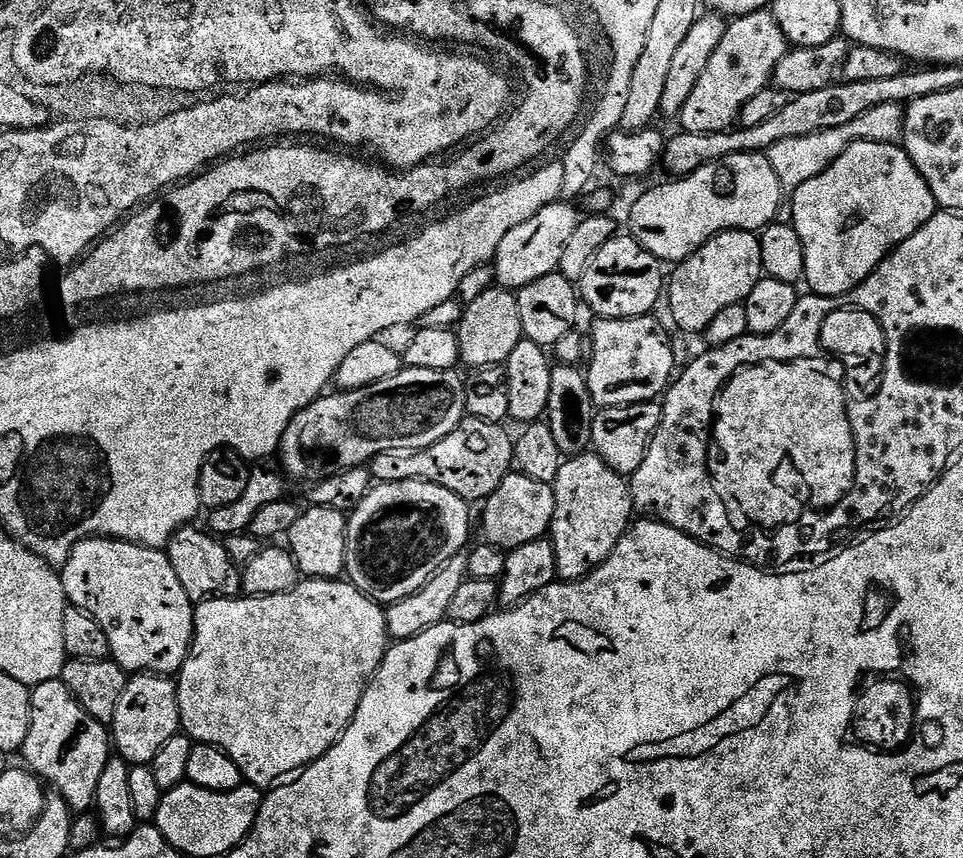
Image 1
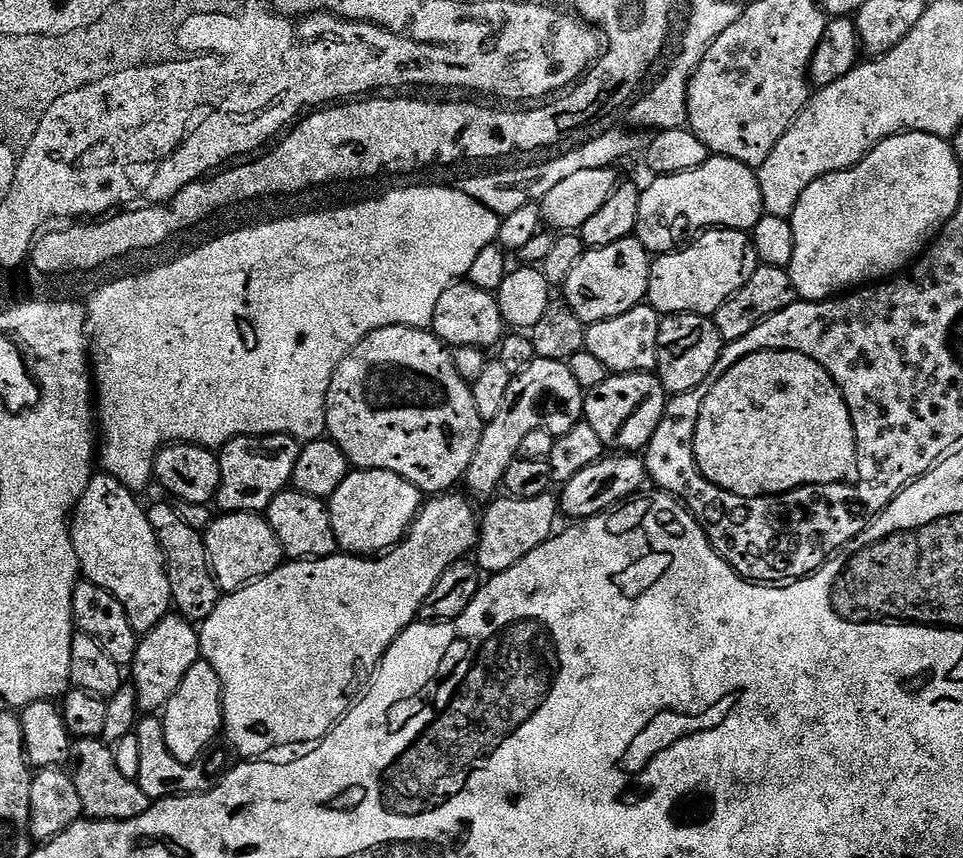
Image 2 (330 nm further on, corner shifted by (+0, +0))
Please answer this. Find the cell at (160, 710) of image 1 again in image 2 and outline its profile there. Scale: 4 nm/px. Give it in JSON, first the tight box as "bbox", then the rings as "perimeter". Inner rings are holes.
{"bbox":[130,614,200,714],"perimeter":[[[179,614],[165,616],[162,622],[158,622],[158,626],[143,633],[136,657],[130,666],[130,683],[136,687],[141,713],[156,714],[165,709],[168,700],[186,678],[186,672],[200,659],[199,631],[193,621],[185,620]]]}

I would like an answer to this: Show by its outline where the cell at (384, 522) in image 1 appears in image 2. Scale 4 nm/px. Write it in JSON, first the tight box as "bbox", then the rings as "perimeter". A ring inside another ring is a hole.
{"bbox":[328,470,422,557],"perimeter":[[[386,470],[349,471],[348,477],[330,498],[328,513],[337,545],[345,553],[367,557],[396,547],[408,534],[422,507],[422,493],[406,478]]]}

